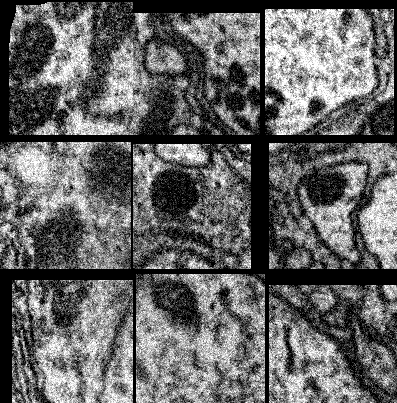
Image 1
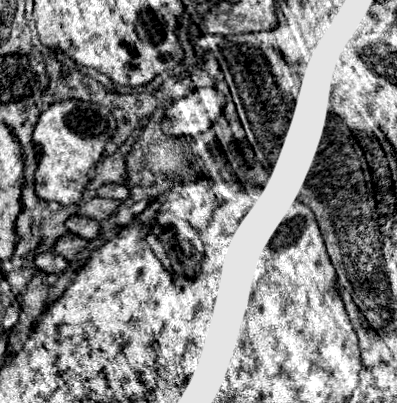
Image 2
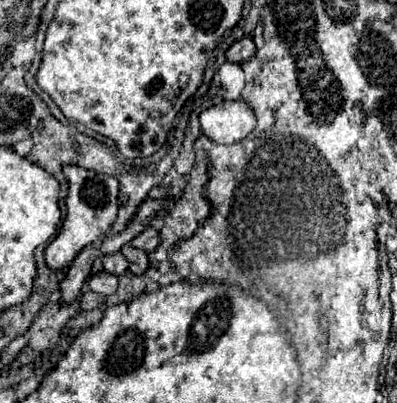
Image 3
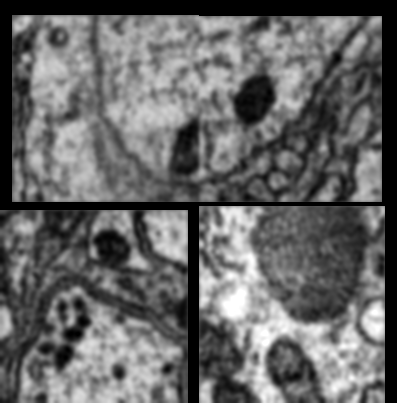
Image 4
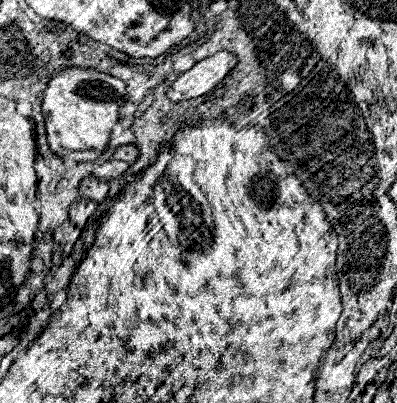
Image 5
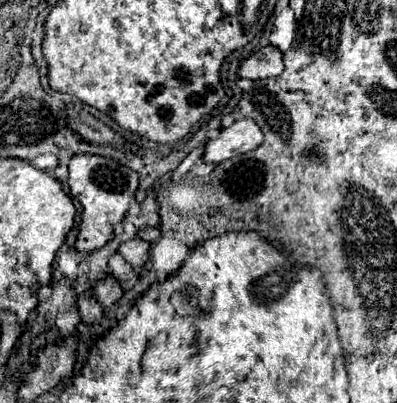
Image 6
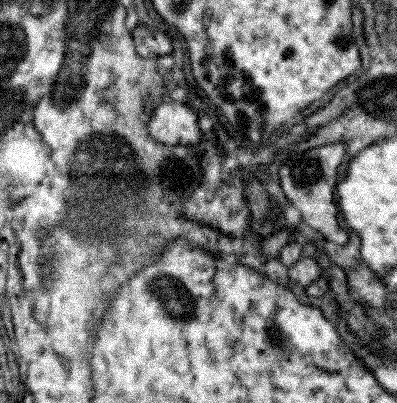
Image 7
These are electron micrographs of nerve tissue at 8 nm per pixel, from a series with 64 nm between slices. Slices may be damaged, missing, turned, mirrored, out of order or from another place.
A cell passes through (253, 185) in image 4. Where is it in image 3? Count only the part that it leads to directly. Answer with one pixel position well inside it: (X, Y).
(138, 259)

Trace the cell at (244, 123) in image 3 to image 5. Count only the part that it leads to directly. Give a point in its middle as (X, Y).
(204, 77)

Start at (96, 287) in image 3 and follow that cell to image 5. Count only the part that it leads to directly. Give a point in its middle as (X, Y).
(82, 212)

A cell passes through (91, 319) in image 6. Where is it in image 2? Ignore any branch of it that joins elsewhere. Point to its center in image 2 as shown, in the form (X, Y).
(46, 261)

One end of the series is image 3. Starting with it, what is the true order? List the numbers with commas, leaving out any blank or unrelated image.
3, 4, 7, 1, 6, 2, 5

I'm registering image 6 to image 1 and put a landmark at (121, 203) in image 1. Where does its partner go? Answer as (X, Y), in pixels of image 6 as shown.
(306, 194)

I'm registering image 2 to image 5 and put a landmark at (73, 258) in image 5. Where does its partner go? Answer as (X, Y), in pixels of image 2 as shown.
(51, 281)

